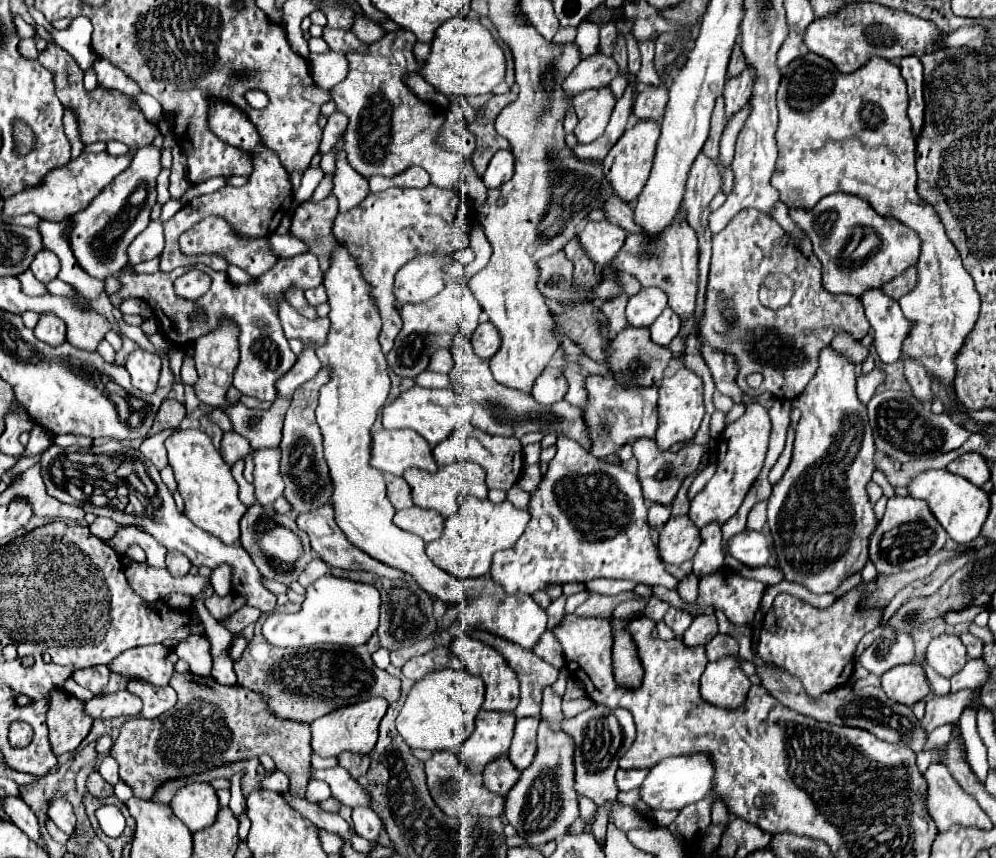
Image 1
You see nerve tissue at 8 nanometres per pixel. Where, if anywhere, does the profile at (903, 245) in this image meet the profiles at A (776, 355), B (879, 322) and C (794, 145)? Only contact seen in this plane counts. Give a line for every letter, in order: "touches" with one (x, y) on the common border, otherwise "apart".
A: touches (821, 274)
B: touches (868, 290)
C: touches (873, 210)

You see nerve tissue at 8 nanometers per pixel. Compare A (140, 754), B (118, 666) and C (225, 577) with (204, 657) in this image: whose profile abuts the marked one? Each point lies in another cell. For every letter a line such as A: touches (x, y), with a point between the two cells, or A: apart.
A: touches (198, 674)
B: touches (175, 653)
C: apart

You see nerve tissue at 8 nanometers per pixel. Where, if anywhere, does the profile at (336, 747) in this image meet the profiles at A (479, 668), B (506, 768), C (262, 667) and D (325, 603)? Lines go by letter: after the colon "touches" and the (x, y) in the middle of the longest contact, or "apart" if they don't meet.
A: apart
B: apart
C: touches (352, 704)
D: apart

